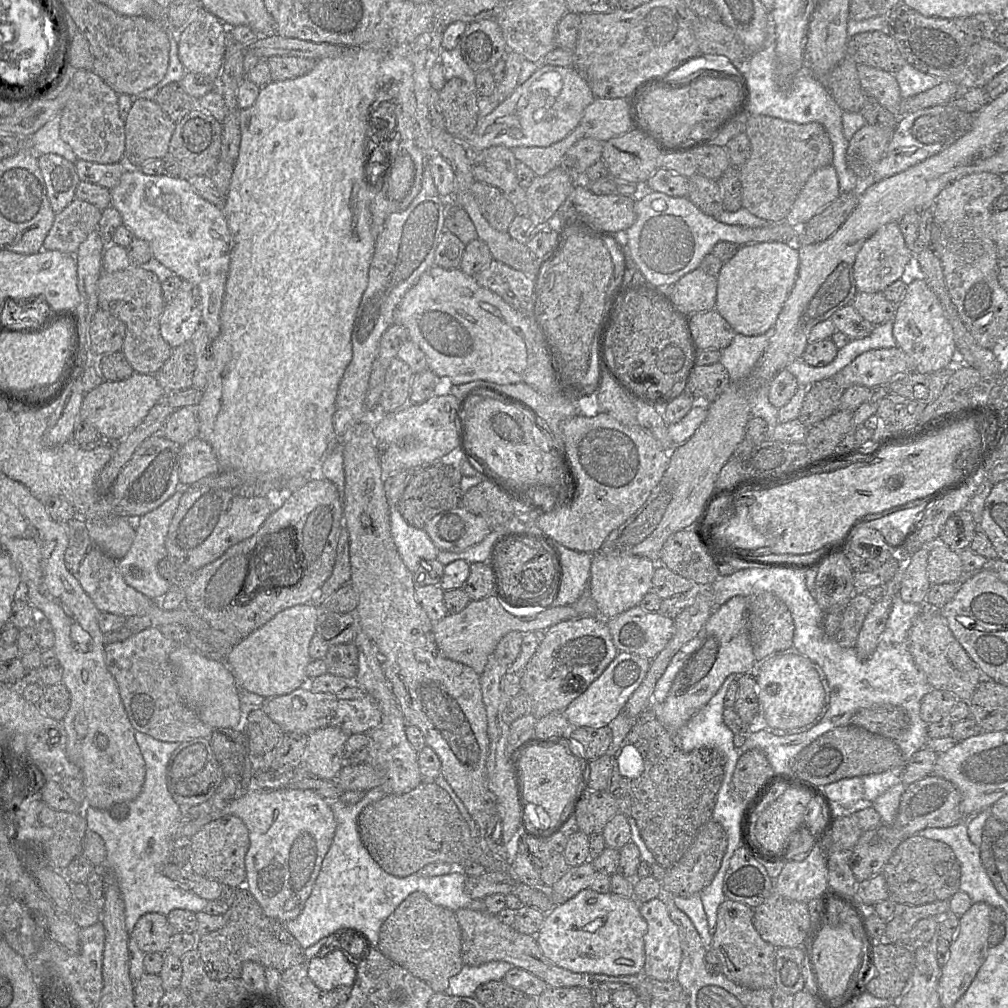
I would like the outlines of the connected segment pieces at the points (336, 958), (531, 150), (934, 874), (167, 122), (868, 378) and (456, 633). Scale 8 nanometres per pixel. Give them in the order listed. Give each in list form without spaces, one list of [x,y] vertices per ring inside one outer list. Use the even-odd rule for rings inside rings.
[[[332,950],[324,956],[317,955],[307,960],[307,974],[321,990],[331,990],[339,986],[351,986],[355,980],[355,967],[339,950]]]
[[[579,124],[567,137],[548,147],[516,147],[512,150],[519,162],[529,166],[536,176],[543,176],[558,167],[566,152],[583,137],[585,130]]]
[[[914,834],[900,843],[881,873],[887,884],[889,898],[896,904],[923,905],[949,900],[959,891],[961,868],[947,844]]]
[[[136,98],[133,101],[133,104],[131,106],[131,109],[127,115],[127,118],[125,119],[125,155],[124,155],[124,160],[123,161],[119,161],[119,162],[125,162],[128,168],[138,168],[140,169],[140,167],[153,159],[162,159],[165,154],[167,153],[168,147],[169,147],[169,142],[171,139],[171,136],[173,134],[173,131],[175,129],[175,125],[176,123],[173,122],[167,115],[166,113],[161,109],[161,107],[154,101],[151,99],[145,99],[145,98]]]
[[[897,346],[867,351],[859,355],[833,379],[844,390],[853,385],[870,389],[888,385],[900,375],[914,371],[910,358]]]
[[[589,590],[574,603],[565,606],[553,606],[538,614],[518,616],[506,611],[493,593],[481,600],[470,603],[459,613],[448,614],[433,624],[435,642],[441,653],[456,662],[471,667],[478,675],[484,672],[488,658],[494,653],[499,641],[509,632],[523,634],[531,631],[546,631],[557,623],[576,618],[600,617],[596,601]]]

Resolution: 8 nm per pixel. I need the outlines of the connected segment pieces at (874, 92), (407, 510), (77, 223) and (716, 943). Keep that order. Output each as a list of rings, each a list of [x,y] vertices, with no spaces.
[[[864,64],[858,65],[857,69],[863,90],[891,113],[897,114],[903,99],[895,76]]]
[[[434,461],[412,470],[409,482],[396,507],[408,524],[423,529],[442,511],[460,506],[462,494],[460,485],[454,484],[447,475],[446,466],[440,461]]]
[[[75,198],[56,213],[43,249],[75,254],[79,245],[97,229],[102,211],[93,204]]]
[[[726,898],[718,907],[710,948],[720,961],[721,973],[731,981],[750,989],[775,988],[776,948],[756,930],[753,908]]]

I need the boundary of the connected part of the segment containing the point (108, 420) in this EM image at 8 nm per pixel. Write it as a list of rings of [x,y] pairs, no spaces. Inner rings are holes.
[[[135,372],[121,381],[102,381],[93,390],[85,393],[80,419],[91,423],[100,433],[103,441],[118,442],[136,428],[151,410],[161,401],[165,390],[155,375]]]

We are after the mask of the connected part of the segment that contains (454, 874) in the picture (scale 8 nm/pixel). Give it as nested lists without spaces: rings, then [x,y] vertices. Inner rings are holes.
[[[372,788],[364,792],[361,799],[354,804],[346,804],[340,798],[335,801],[328,801],[336,821],[336,830],[332,843],[323,858],[321,868],[315,879],[312,890],[306,899],[300,914],[290,921],[285,922],[287,930],[298,941],[304,950],[317,943],[326,936],[334,937],[336,933],[353,933],[356,937],[351,938],[351,942],[356,947],[359,943],[355,940],[360,938],[371,938],[372,947],[377,948],[379,929],[383,921],[396,909],[396,907],[411,893],[422,892],[430,902],[435,905],[443,906],[452,911],[461,908],[484,911],[485,904],[481,899],[473,899],[465,892],[465,882],[467,876],[457,868],[448,874],[425,877],[418,873],[413,873],[405,877],[396,877],[385,872],[370,856],[364,847],[357,829],[357,818],[361,811],[369,804],[379,800],[384,794],[383,790]]]

